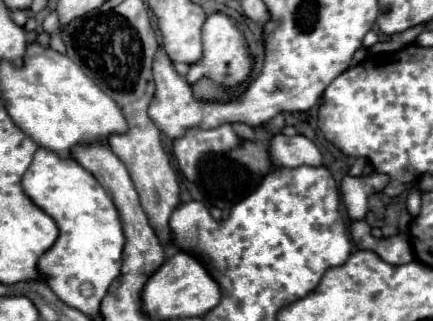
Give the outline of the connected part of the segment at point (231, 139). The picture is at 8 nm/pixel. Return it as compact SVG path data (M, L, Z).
M222 124L212 130L204 130L200 126L186 130L184 136L172 140L172 150L182 174L196 182L198 178L198 162L204 154L210 152L230 152L242 144L242 138L234 132L232 124Z

